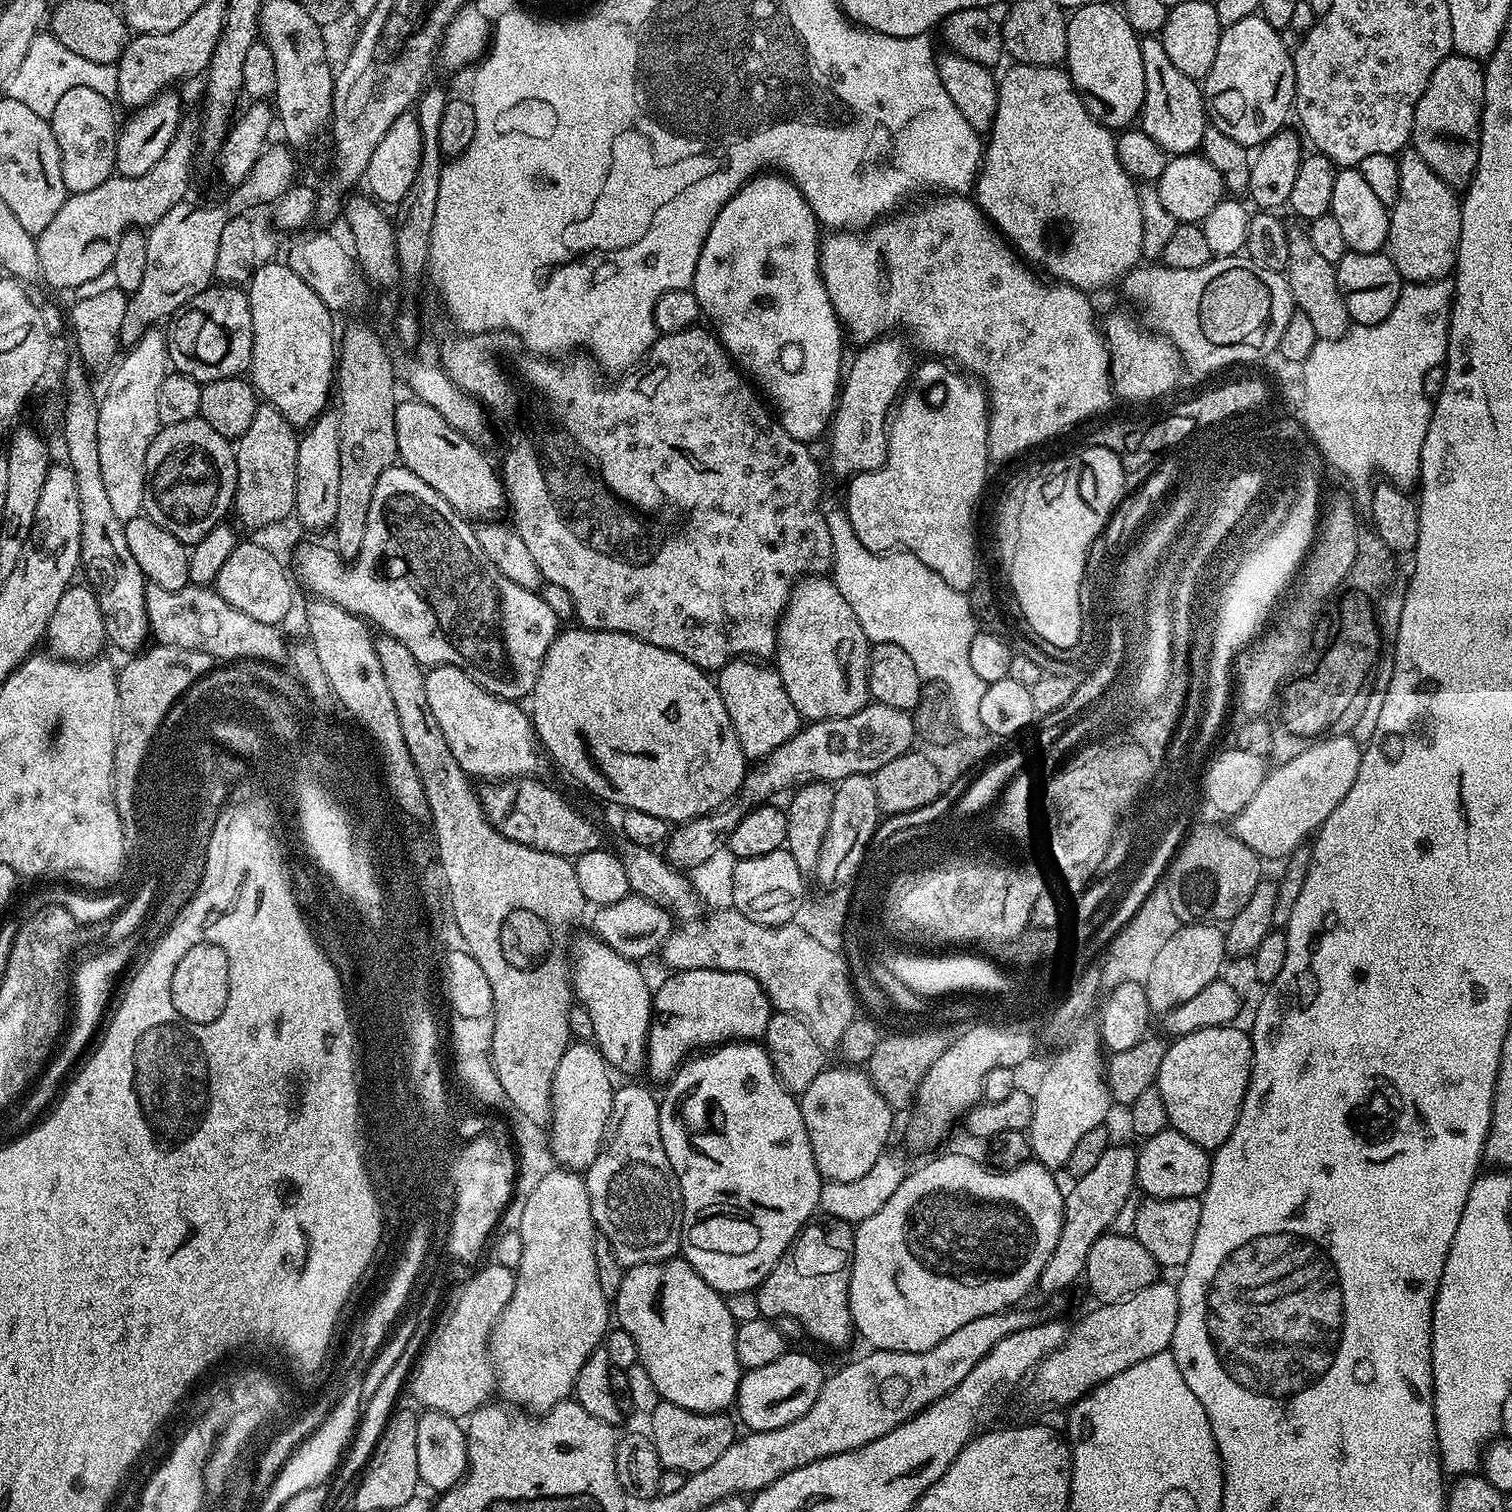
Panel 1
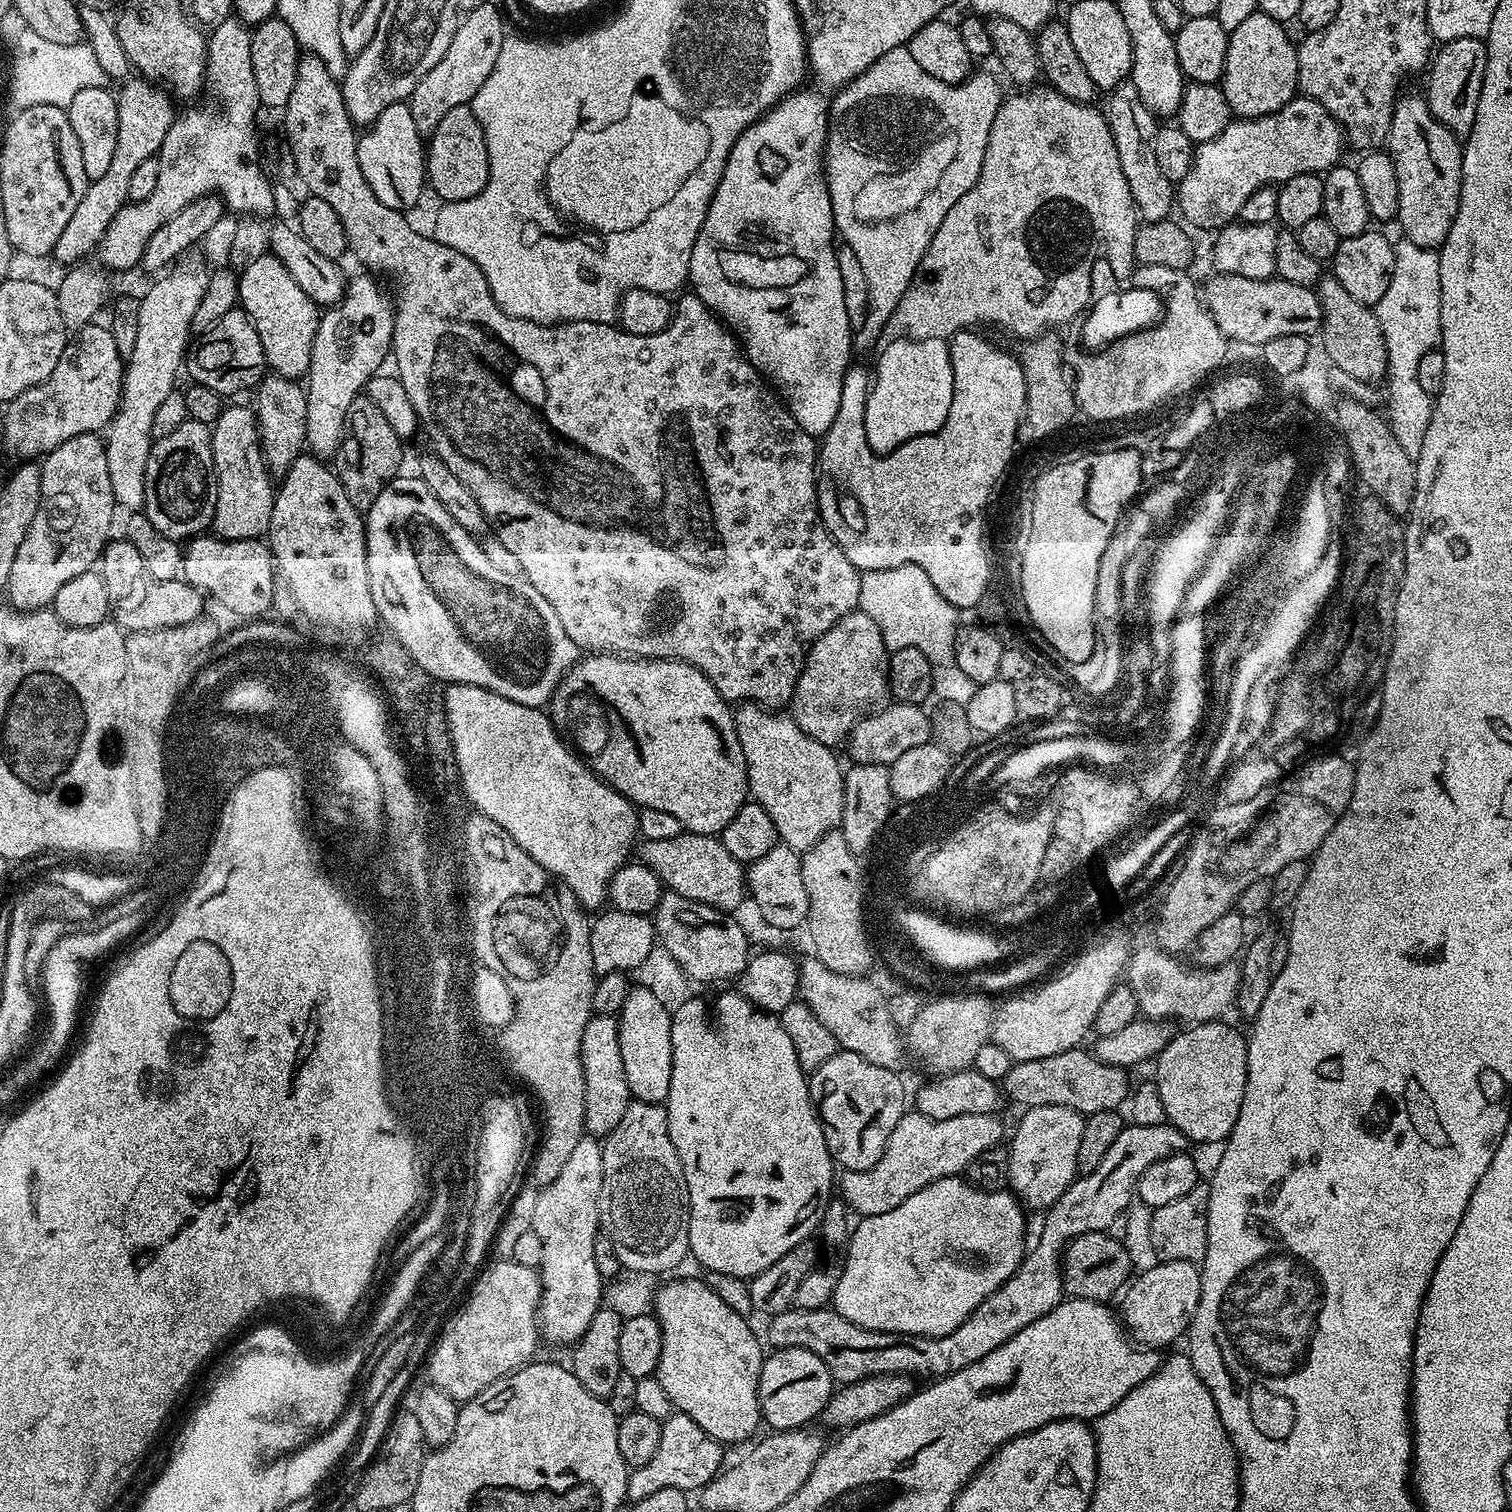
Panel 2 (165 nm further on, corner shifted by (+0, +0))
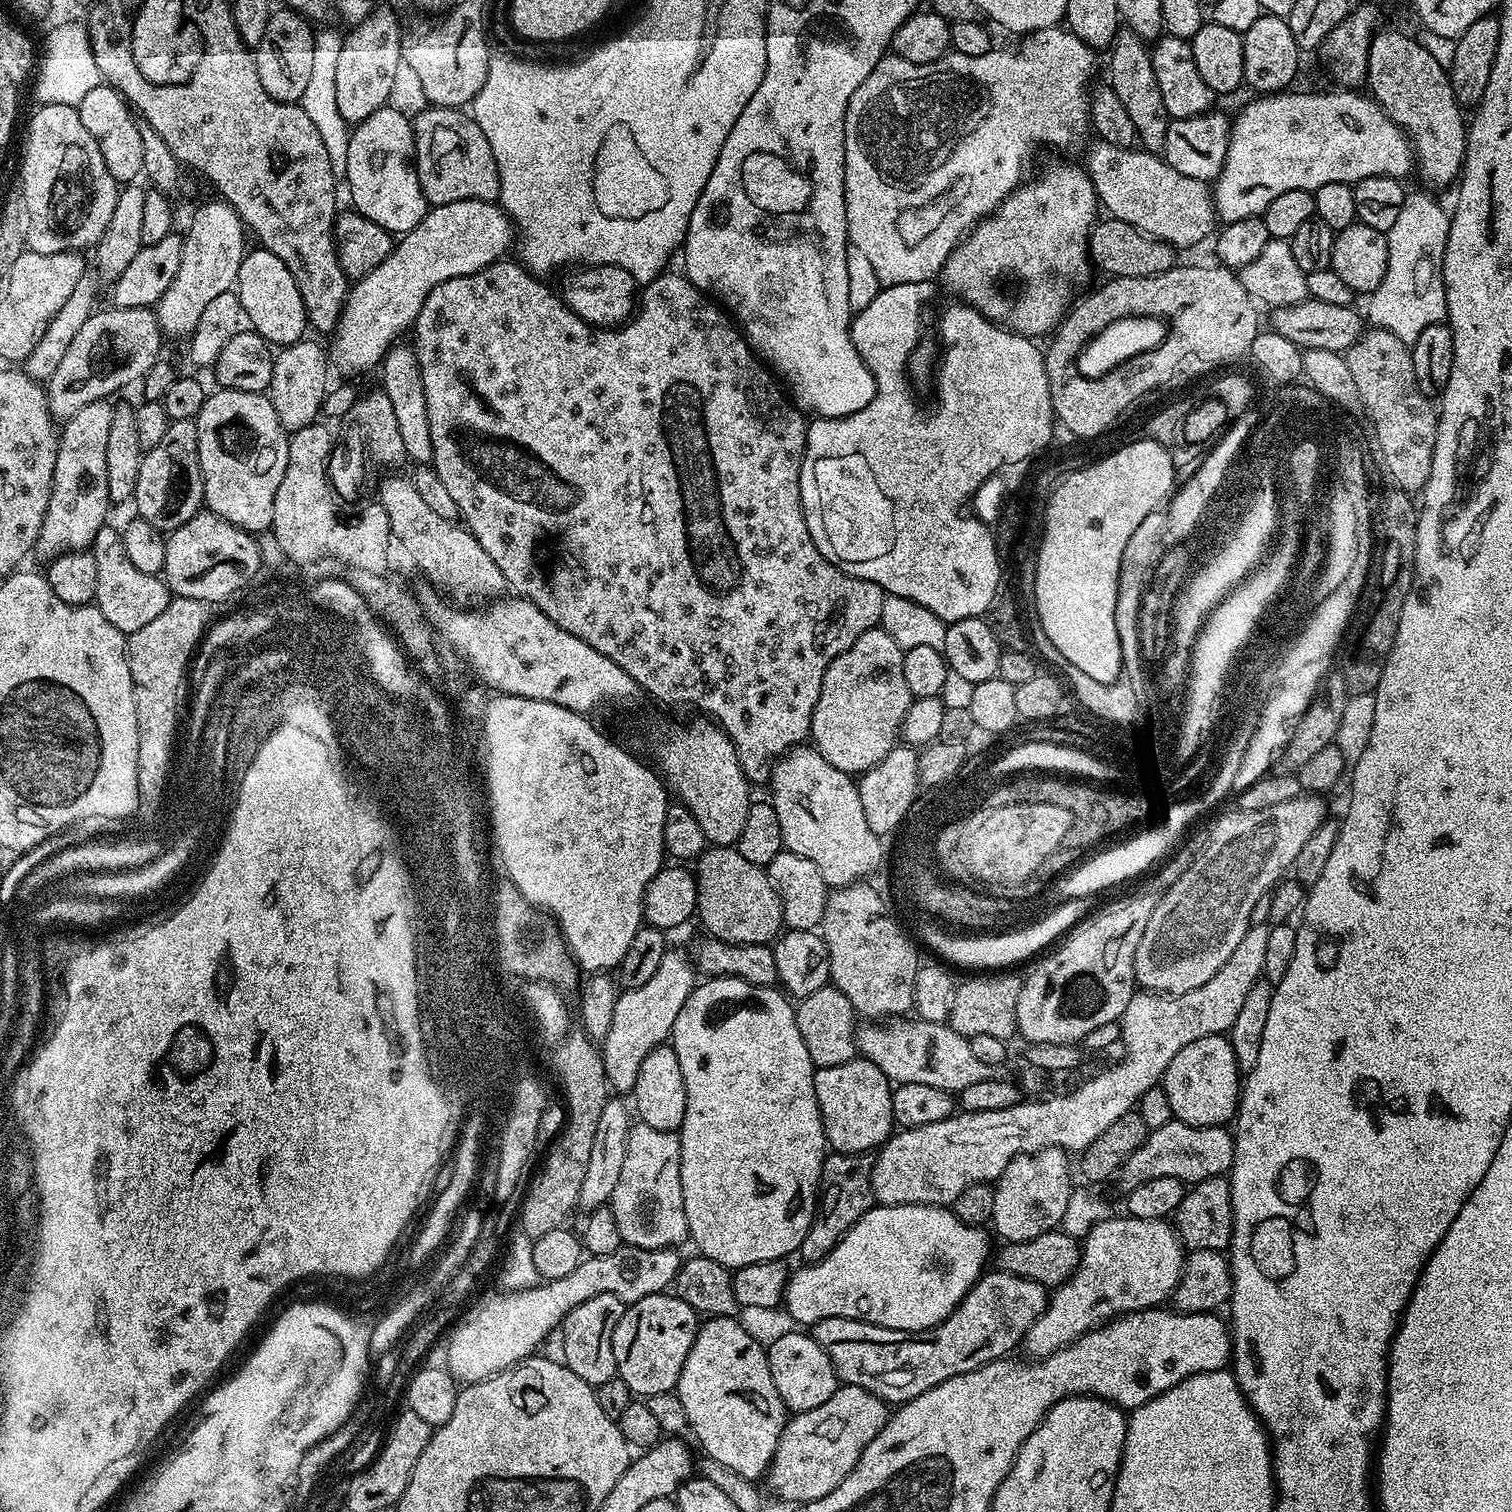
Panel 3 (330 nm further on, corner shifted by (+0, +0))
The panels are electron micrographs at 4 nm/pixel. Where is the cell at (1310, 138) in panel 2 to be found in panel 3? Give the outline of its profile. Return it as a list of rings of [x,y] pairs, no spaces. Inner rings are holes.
[[[1285,90],[1275,94],[1264,94],[1259,98],[1252,98],[1248,105],[1237,114],[1236,120],[1231,121],[1232,132],[1228,136],[1228,149],[1222,170],[1217,174],[1212,189],[1212,203],[1216,206],[1216,215],[1224,224],[1230,222],[1242,222],[1242,218],[1251,216],[1263,217],[1266,206],[1278,198],[1278,194],[1286,194],[1286,190],[1306,190],[1315,192],[1318,186],[1326,186],[1326,182],[1342,182],[1343,184],[1356,184],[1362,178],[1371,176],[1395,176],[1405,178],[1412,176],[1414,172],[1414,149],[1408,142],[1407,136],[1386,113],[1380,109],[1380,105],[1372,99],[1371,95],[1363,94],[1356,90],[1335,90],[1336,92],[1292,92]]]

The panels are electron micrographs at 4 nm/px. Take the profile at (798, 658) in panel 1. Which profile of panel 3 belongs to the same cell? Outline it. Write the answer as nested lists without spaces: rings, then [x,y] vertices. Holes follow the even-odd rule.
[[[882,626],[866,630],[850,650],[838,654],[834,662],[826,670],[822,678],[822,690],[818,698],[818,706],[814,706],[812,715],[811,743],[817,752],[821,752],[830,762],[830,766],[838,766],[838,770],[849,774],[869,772],[890,750],[897,747],[901,739],[901,728],[907,711],[910,710],[914,697],[906,682],[906,670],[902,666],[904,649],[890,638],[890,634]]]

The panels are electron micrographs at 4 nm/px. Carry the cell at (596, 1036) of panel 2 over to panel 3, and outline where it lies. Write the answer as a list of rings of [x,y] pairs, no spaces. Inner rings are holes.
[[[669,950],[664,953],[658,970],[651,976],[650,982],[646,982],[646,986],[630,988],[617,995],[614,1016],[610,1018],[608,1033],[602,1042],[604,1069],[613,1093],[631,1093],[642,1066],[642,1058],[671,1037],[674,1018],[678,1018],[678,1010],[682,1010],[697,983],[698,972],[689,953],[687,956],[684,952]]]

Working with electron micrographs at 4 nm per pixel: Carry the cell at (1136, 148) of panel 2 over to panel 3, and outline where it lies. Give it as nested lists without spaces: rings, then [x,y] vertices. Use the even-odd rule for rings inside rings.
[[[1122,26],[1116,32],[1112,40],[1108,54],[1108,83],[1114,90],[1118,98],[1122,101],[1122,106],[1126,106],[1126,112],[1130,117],[1130,122],[1134,122],[1136,137],[1145,151],[1161,153],[1165,146],[1166,130],[1170,117],[1166,114],[1166,108],[1163,105],[1162,94],[1159,93],[1157,78],[1154,75],[1151,51],[1147,43],[1140,36],[1134,34],[1129,28]]]

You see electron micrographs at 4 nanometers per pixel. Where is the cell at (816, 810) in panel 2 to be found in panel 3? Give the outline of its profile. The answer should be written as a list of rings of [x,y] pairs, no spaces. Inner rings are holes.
[[[812,746],[789,748],[770,768],[772,796],[770,803],[778,814],[778,826],[782,826],[784,847],[802,858],[810,858],[818,870],[822,870],[824,880],[831,889],[844,884],[863,881],[880,864],[884,856],[881,837],[875,836],[866,826],[866,813],[862,810],[862,798],[857,781],[849,773],[830,766],[826,758]]]

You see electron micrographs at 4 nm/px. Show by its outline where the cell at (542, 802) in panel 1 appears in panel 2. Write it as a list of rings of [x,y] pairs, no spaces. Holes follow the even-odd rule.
[[[680,832],[678,838],[666,838],[654,842],[641,839],[634,852],[639,863],[644,864],[660,879],[665,889],[682,894],[694,902],[708,904],[712,908],[733,910],[746,900],[746,868],[738,863],[734,854],[716,836]]]

